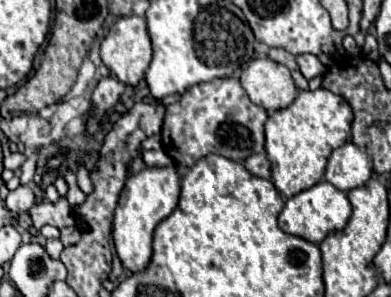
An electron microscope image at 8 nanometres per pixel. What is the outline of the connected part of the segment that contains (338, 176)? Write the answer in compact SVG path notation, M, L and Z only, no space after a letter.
M351 141L337 147L331 153L325 169L325 181L329 181L343 193L365 185L371 175L373 175L373 159L365 149L353 145Z

